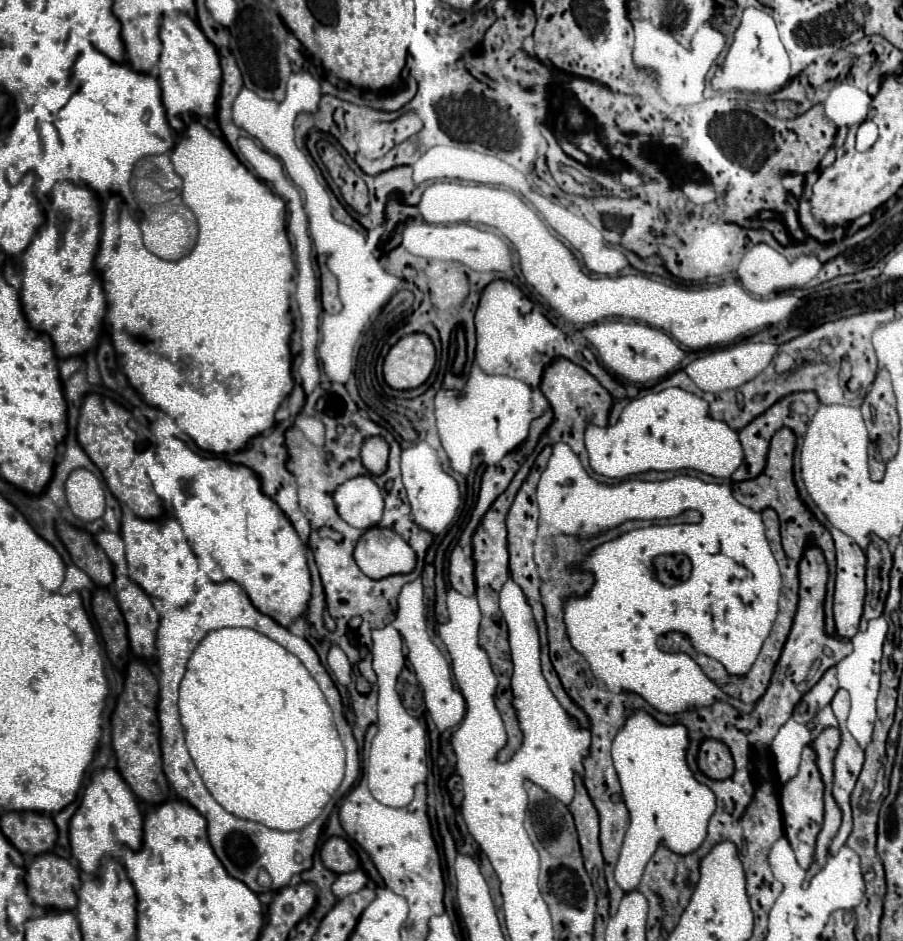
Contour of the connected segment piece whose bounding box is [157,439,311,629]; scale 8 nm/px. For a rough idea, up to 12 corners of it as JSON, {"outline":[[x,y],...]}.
{"outline":[[159,443],[171,511],[213,583],[285,629],[307,546],[257,475]]}

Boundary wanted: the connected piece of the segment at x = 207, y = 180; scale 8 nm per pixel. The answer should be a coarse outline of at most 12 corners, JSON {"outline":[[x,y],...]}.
{"outline":[[199,121],[199,225],[143,251],[119,195],[95,271],[147,405],[247,449],[295,387],[286,205]]}

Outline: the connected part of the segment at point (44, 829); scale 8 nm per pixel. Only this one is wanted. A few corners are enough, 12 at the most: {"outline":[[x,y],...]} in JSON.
{"outline":[[5,813],[1,831],[27,857],[53,851],[51,815]]}

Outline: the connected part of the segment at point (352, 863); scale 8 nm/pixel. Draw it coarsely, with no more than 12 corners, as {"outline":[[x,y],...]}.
{"outline":[[343,837],[321,847],[321,861],[333,873],[361,867],[355,849]]}

